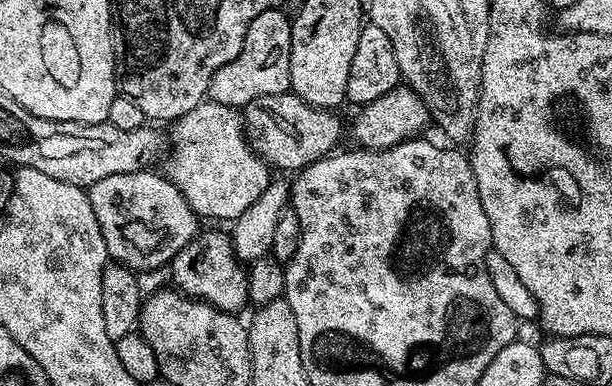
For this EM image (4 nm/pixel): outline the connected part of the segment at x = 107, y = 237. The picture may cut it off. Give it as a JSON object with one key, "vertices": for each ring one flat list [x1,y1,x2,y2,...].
{"vertices":[[146,168,107,176,87,190,110,259,116,260,120,265,134,272,169,266,173,257,199,232,199,219,187,204,187,200,183,200,183,192,179,192,179,188,175,188,175,184,171,184,171,180,166,178,164,173,157,171,156,174,155,171,156,169]]}

